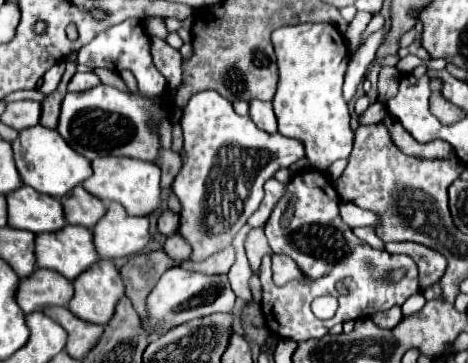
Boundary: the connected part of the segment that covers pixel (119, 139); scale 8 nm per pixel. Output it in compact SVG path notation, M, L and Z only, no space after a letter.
M128 18L116 26L106 28L106 32L100 32L92 42L84 44L78 50L78 64L86 64L88 68L108 68L108 70L132 70L139 92L122 92L114 86L96 86L86 92L78 94L66 94L62 102L62 114L58 122L60 136L82 156L88 160L94 160L98 156L128 156L138 158L146 162L156 162L160 158L162 142L160 142L160 124L168 120L172 110L172 98L168 96L168 82L157 70L152 62L150 38L144 30L142 22L138 18Z

